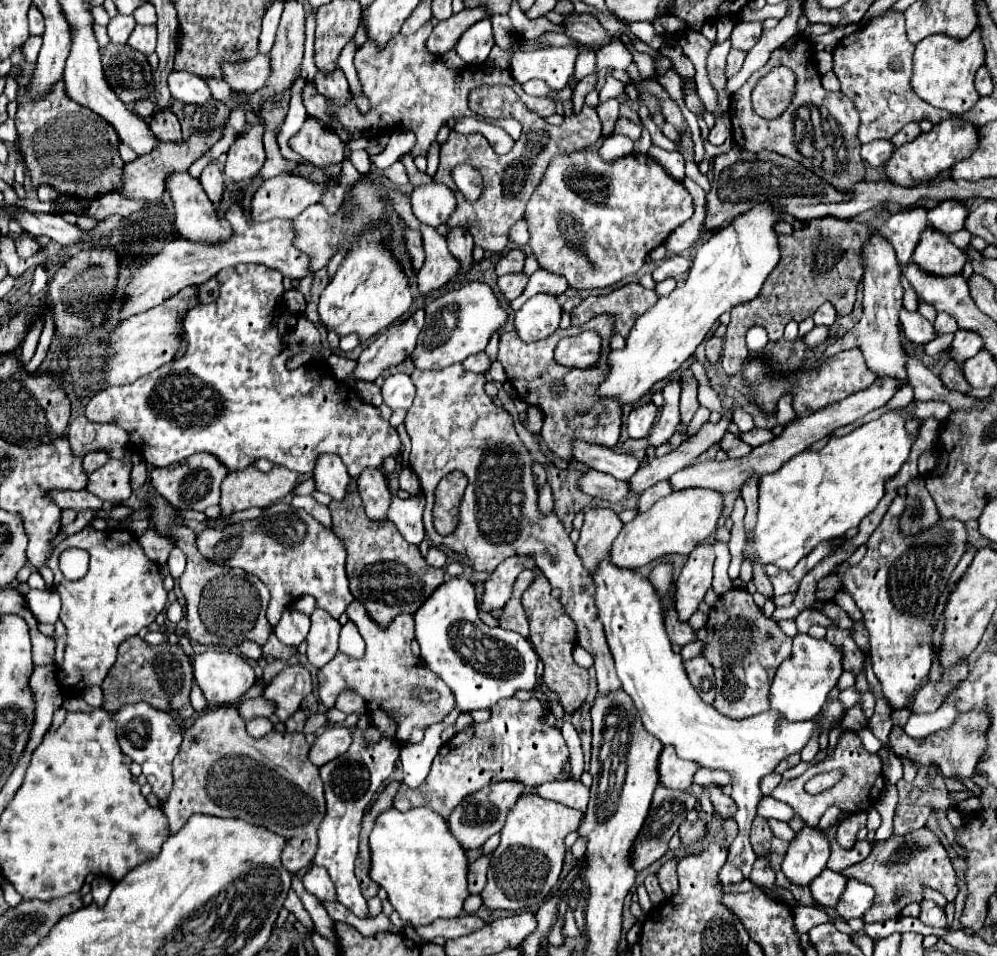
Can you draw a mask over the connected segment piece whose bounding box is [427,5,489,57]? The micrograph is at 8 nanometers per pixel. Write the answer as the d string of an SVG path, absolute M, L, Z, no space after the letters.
M485 5L473 7L473 9L463 9L457 15L451 15L445 21L439 21L437 27L433 27L433 33L427 39L427 49L433 55L443 55L447 51L451 51L455 47L455 43L459 41L459 37L463 35L463 31L467 31L467 27L475 25L481 19L487 19L489 11Z

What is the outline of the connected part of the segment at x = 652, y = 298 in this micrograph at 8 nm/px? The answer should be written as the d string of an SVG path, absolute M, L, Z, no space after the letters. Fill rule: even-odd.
M639 283L623 285L621 289L611 291L609 295L591 297L591 317L597 315L613 315L615 317L615 333L627 337L635 319L643 315L653 303L657 303L657 295L651 289L641 287Z

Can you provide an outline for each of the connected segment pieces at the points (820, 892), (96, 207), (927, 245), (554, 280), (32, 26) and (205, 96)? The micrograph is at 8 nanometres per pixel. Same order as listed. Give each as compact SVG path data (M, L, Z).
M825 869L823 875L815 877L811 883L809 883L809 891L811 891L811 897L821 903L821 905L831 905L831 903L837 903L839 901L839 895L843 893L843 887L847 885L847 879L843 879L841 873L835 873L831 869Z
M105 193L91 201L91 207L85 211L85 215L95 217L97 221L103 221L109 215L129 217L131 213L143 209L143 205L145 205L143 201L131 201L131 199L123 199L121 195L115 195L115 193Z
M925 229L911 257L911 263L929 275L949 277L963 271L965 255L945 235L935 235L935 231Z
M537 269L531 277L529 277L529 283L525 287L525 291L515 299L511 301L511 309L517 311L527 299L531 299L533 295L537 293L547 293L547 295L563 295L567 289L567 281L555 273L549 273L549 271L543 271L543 269Z
M31 7L31 11L29 11L29 33L41 37L43 31L45 31L43 15L39 15L39 9L37 7Z
M171 71L169 73L169 91L173 99L179 99L183 103L193 105L207 105L211 99L211 91L207 83L189 71Z

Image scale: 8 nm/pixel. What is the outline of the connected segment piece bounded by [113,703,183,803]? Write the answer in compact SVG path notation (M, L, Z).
M135 703L135 705L123 705L115 713L115 723L117 723L117 739L121 745L121 751L129 755L135 763L141 763L143 775L147 777L147 783L151 785L153 793L161 799L167 799L171 785L173 785L173 775L171 775L171 763L179 751L183 733L181 727L177 727L175 719L159 709L153 709L147 703Z

